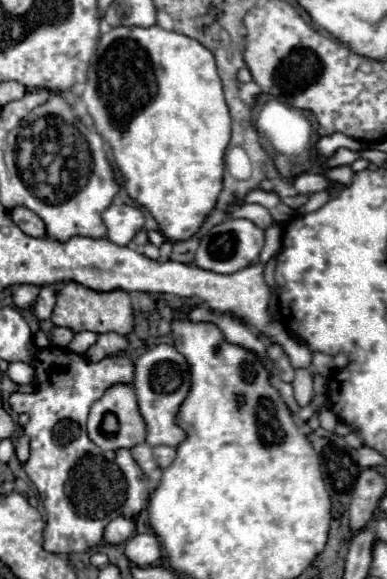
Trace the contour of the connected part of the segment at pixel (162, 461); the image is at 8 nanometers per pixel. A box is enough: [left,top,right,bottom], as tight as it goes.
[153,446,175,468]

